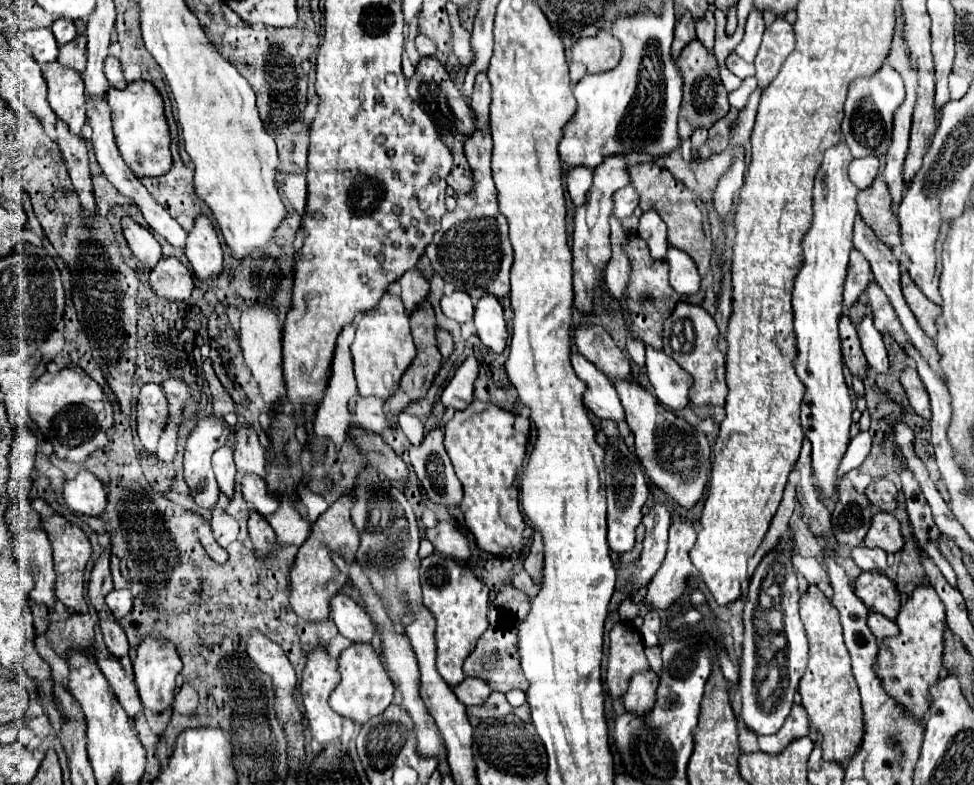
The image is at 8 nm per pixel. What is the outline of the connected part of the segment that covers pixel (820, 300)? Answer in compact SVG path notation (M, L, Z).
M844 142L824 152L822 166L814 184L814 218L802 238L804 266L798 270L792 292L796 358L794 368L806 386L802 400L802 428L812 442L812 470L822 500L836 494L838 466L850 442L852 400L842 374L842 352L838 338L838 318L842 314L842 286L846 278L848 254L852 250L852 226L858 216L858 188L850 182L846 170L852 162L850 148Z

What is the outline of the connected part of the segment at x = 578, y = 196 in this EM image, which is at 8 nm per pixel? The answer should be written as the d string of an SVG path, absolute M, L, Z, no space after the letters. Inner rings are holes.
M576 166L568 170L566 176L566 188L574 202L574 206L580 206L586 200L586 192L592 186L592 170L586 166Z

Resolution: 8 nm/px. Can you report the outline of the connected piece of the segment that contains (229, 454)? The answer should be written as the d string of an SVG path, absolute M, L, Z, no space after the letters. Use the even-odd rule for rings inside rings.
M224 444L220 450L214 452L212 458L214 464L214 474L218 480L220 490L226 496L232 496L234 492L234 482L236 482L236 468L234 468L234 444Z

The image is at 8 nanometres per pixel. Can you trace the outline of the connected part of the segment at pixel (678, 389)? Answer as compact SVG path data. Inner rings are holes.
M646 346L646 374L654 386L656 398L670 410L688 406L688 388L692 386L690 374L686 374L664 350Z

